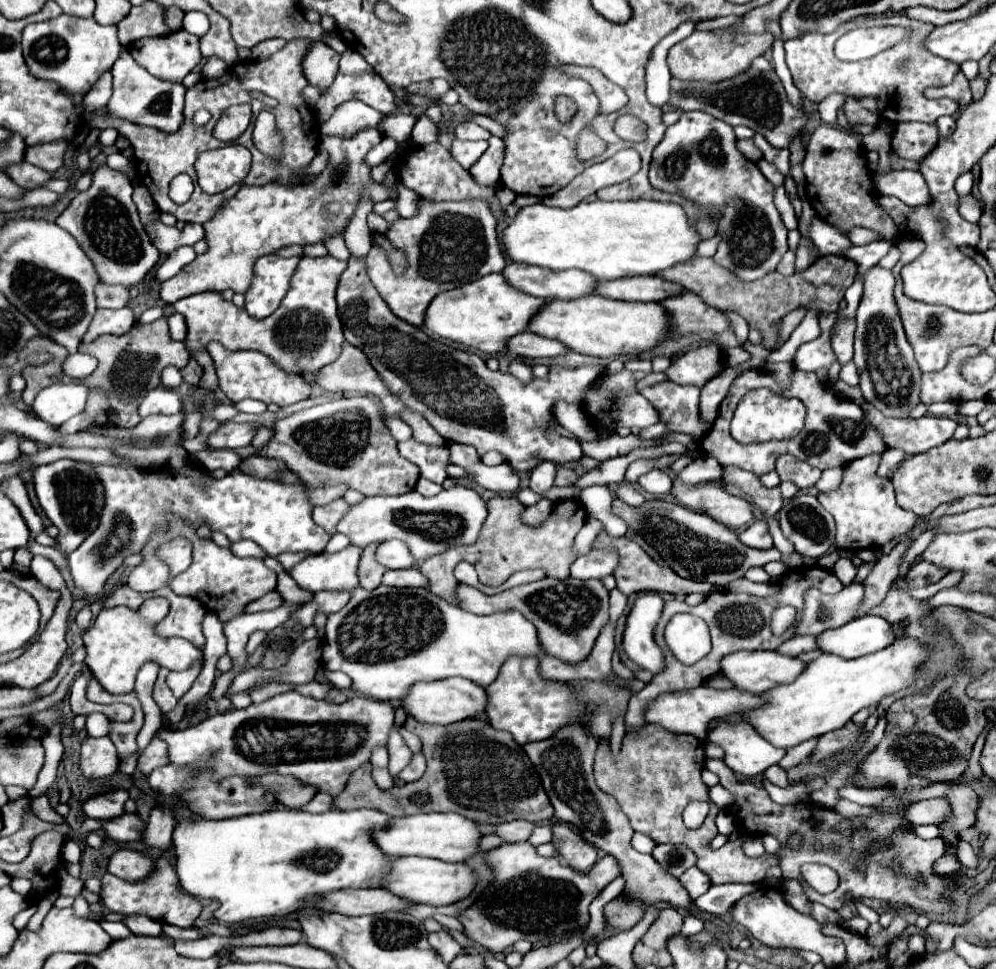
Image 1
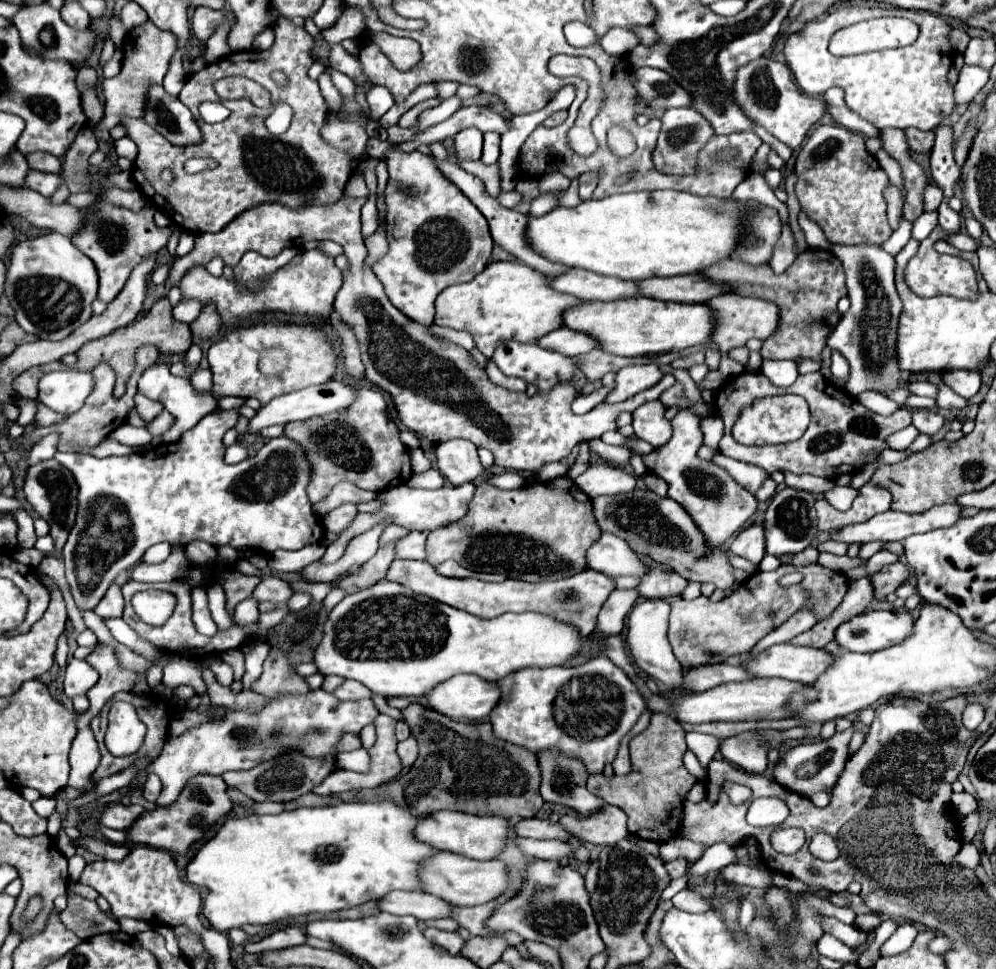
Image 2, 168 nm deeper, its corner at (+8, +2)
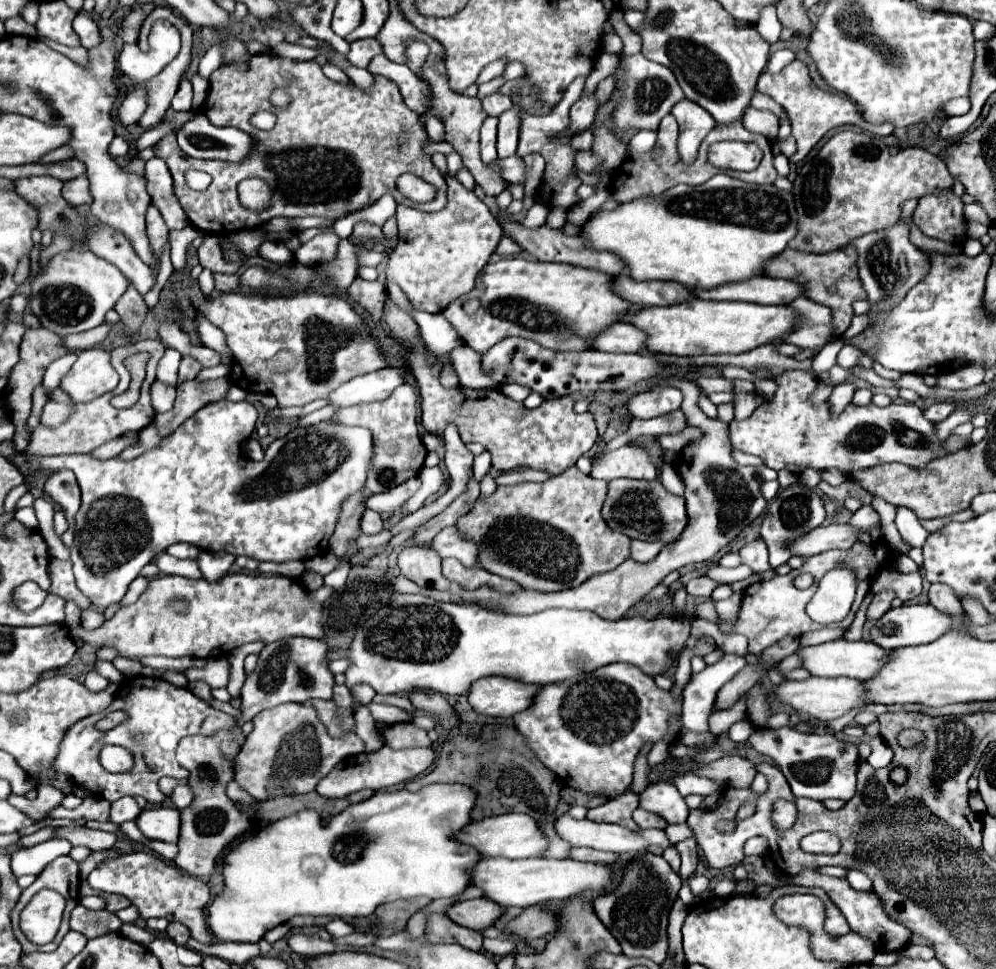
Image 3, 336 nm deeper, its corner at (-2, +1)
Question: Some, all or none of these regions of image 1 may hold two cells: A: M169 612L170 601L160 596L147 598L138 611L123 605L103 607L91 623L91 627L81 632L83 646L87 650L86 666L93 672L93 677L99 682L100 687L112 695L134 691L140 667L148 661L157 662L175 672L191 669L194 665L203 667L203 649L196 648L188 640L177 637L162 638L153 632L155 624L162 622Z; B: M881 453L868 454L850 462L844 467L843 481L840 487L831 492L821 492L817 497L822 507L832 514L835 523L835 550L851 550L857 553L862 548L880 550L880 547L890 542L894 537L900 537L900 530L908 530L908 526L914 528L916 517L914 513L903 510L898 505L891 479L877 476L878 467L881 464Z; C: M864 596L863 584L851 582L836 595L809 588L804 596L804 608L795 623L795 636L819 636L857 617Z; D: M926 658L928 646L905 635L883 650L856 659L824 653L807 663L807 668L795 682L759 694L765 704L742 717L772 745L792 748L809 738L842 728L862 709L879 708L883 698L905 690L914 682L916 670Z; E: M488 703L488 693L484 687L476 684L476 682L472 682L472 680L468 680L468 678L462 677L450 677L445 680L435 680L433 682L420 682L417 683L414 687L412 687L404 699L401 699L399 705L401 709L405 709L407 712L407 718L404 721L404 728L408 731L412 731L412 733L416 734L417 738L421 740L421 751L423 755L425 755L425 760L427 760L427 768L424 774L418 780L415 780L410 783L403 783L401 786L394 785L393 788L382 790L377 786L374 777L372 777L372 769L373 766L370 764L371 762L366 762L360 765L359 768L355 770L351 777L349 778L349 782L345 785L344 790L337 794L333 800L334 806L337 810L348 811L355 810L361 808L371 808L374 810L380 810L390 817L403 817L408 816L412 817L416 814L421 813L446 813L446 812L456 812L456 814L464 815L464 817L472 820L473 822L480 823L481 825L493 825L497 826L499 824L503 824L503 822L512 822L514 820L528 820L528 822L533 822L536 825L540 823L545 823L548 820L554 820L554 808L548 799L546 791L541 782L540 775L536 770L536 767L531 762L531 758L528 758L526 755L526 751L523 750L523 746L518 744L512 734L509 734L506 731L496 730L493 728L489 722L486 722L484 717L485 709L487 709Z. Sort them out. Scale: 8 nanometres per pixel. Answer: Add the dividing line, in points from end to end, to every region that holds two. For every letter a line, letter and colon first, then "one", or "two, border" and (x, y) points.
A: one
B: one
C: one
D: one
E: two, border (407, 715), (412, 715), (422, 722), (440, 724), (451, 723), (465, 718), (481, 717)

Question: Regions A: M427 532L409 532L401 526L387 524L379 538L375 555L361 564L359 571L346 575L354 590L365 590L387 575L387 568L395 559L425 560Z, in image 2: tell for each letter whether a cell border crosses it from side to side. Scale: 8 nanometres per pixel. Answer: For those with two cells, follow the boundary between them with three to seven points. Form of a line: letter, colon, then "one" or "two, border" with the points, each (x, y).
A: two, border (409, 533), (406, 533), (395, 542), (395, 558)

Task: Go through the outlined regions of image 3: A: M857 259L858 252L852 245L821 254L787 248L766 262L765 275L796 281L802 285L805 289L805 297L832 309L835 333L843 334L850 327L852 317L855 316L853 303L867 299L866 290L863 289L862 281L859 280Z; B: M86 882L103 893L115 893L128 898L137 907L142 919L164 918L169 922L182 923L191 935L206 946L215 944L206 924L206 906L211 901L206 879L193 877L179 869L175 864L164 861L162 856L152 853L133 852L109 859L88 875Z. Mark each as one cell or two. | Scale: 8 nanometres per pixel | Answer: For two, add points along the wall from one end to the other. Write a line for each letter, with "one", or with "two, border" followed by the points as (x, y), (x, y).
A: one
B: one

